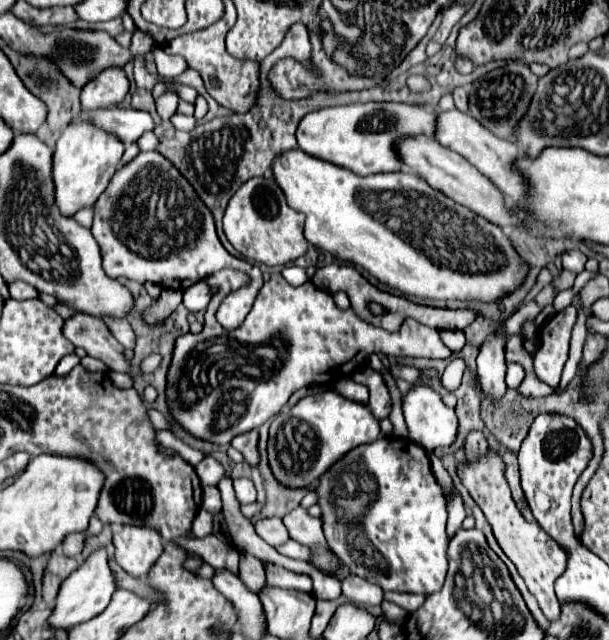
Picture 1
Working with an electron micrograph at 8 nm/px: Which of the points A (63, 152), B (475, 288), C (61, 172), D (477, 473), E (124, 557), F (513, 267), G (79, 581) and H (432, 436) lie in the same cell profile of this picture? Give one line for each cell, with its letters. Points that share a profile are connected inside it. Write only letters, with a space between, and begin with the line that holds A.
A C
B F
D
E
G
H

